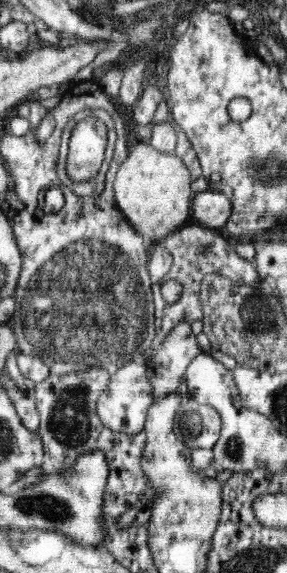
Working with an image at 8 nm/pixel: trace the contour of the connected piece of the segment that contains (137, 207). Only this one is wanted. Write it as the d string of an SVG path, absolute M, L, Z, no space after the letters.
M138 141L129 148L129 154L122 160L114 180L114 197L120 211L126 215L128 223L140 233L144 243L158 243L168 234L176 231L184 225L184 221L190 217L190 209L195 193L192 191L192 178L190 170L182 158L175 152L160 152L147 141Z

